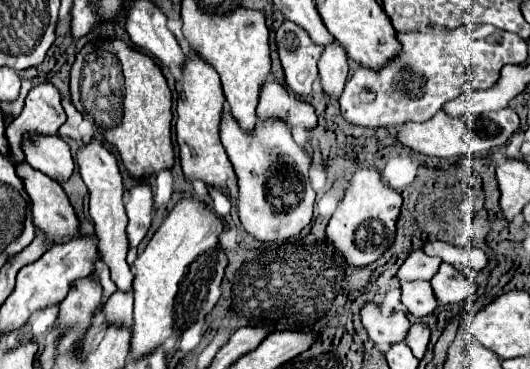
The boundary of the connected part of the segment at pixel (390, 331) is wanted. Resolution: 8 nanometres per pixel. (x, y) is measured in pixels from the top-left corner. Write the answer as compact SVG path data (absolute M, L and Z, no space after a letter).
M366 302L360 310L362 324L370 336L370 340L378 346L390 346L402 342L406 336L406 328L410 328L410 320L404 312L382 314L380 308L372 308L376 302Z

